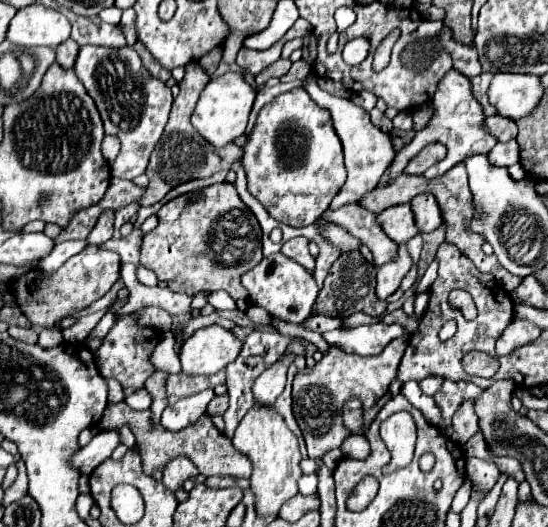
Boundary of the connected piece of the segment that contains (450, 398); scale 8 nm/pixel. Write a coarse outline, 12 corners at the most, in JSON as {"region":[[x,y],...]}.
{"region":[[444,381],[434,395],[442,409],[440,429],[450,437],[452,413],[464,399],[484,393],[474,383]]}

